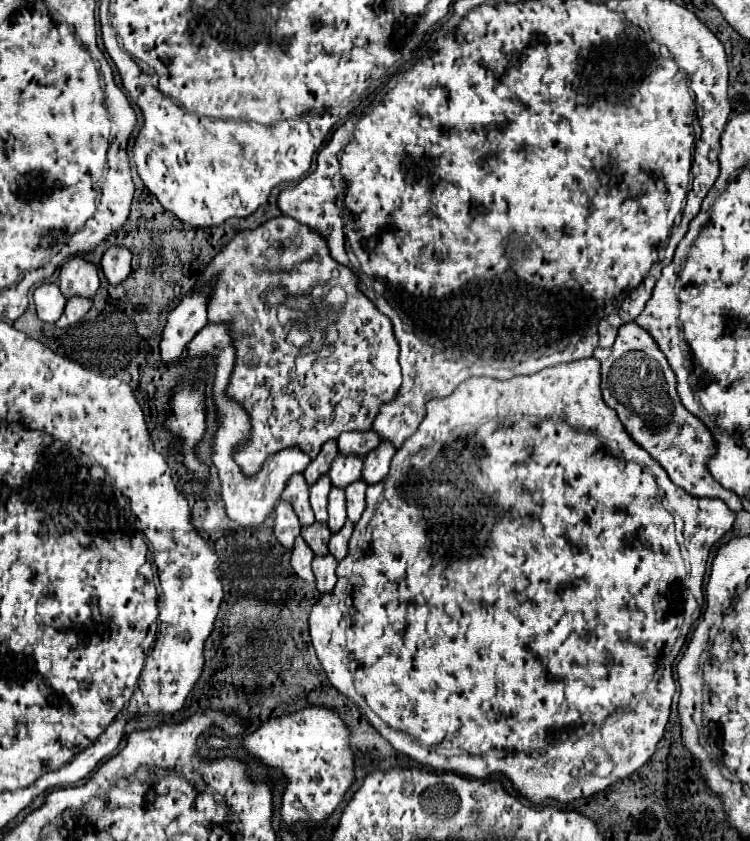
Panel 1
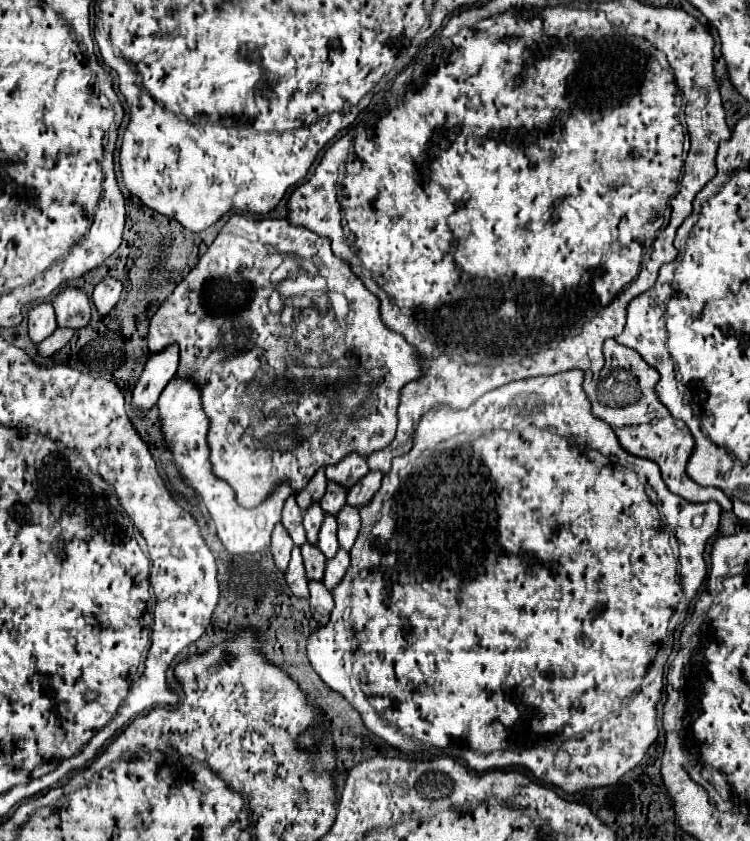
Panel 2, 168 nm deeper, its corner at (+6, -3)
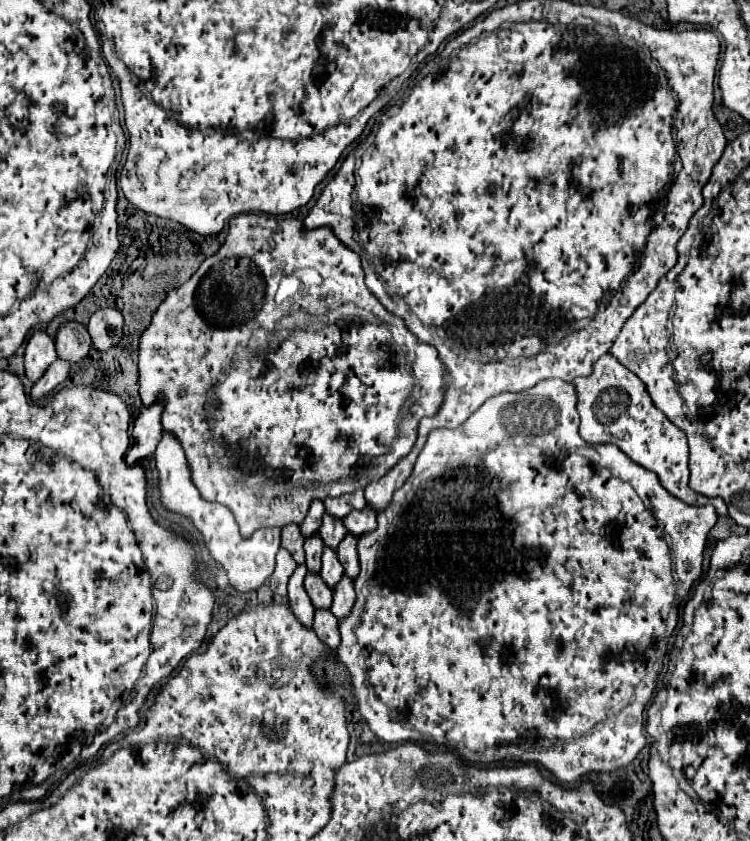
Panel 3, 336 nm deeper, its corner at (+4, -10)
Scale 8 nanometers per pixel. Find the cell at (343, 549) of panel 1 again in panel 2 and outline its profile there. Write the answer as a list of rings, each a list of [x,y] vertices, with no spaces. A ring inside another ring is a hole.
[[[338,550],[336,556],[332,556],[330,560],[326,560],[326,574],[324,574],[324,584],[328,586],[328,590],[332,590],[344,576],[346,568],[350,566],[350,554],[346,550]]]

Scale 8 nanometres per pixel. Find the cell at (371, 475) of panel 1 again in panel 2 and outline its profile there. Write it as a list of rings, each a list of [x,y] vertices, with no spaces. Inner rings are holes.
[[[370,470],[366,476],[362,476],[362,480],[358,480],[358,484],[354,484],[354,488],[348,490],[346,502],[356,508],[366,504],[380,488],[380,480],[382,480],[382,474],[378,470]]]

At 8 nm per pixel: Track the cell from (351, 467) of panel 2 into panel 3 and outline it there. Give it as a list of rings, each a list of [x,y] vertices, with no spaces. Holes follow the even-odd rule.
[[[358,489],[356,493],[352,495],[342,495],[342,497],[336,497],[336,499],[326,499],[324,501],[324,507],[326,507],[326,513],[332,515],[334,519],[344,519],[344,515],[348,515],[350,511],[354,509],[364,509],[366,507],[366,501],[364,501],[364,491]]]

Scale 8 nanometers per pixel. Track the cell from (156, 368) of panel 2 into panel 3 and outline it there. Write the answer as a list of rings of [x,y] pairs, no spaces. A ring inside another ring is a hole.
[[[160,405],[142,407],[132,429],[132,447],[128,451],[128,461],[126,461],[128,465],[142,463],[156,451],[156,443],[160,443],[162,439],[160,415],[162,415]]]

